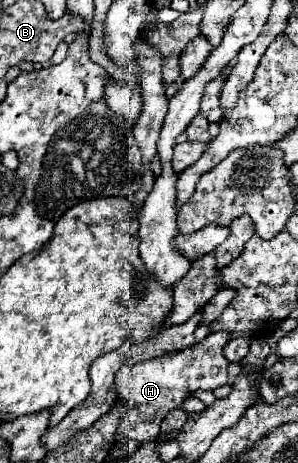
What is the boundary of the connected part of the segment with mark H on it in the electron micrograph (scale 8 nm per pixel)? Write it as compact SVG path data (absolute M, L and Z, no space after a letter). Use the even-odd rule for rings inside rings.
M212 332L200 344L194 344L182 352L168 354L162 358L138 362L138 364L124 364L114 378L114 394L116 398L126 400L126 414L120 422L116 432L116 442L132 438L140 444L152 442L160 434L160 422L166 414L184 404L184 400L194 394L196 390L216 390L218 386L226 384L228 378L228 360L222 356L222 346L230 340L226 332Z

